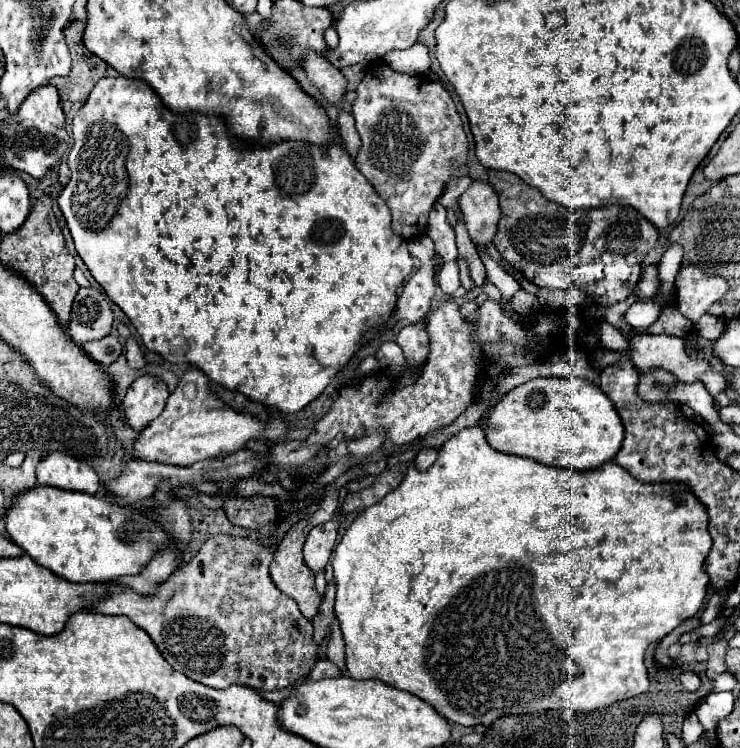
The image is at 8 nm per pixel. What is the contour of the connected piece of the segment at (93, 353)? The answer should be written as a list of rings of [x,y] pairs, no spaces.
[[[104,336],[100,340],[92,340],[92,342],[84,342],[82,350],[94,360],[98,362],[102,368],[110,366],[120,354],[122,354],[122,344],[116,336]]]

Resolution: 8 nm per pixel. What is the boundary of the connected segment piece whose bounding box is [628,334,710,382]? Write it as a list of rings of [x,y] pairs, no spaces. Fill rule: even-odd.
[[[640,334],[628,340],[628,354],[638,370],[664,366],[666,370],[678,374],[678,378],[688,382],[698,380],[698,374],[710,370],[704,358],[686,354],[684,342],[680,342],[678,336]]]

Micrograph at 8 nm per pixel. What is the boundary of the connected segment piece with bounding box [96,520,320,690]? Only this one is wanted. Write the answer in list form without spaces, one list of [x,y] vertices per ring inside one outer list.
[[[278,520],[272,526],[274,538],[270,546],[262,546],[254,532],[250,532],[246,538],[228,534],[212,536],[204,542],[192,562],[180,566],[158,588],[154,598],[132,594],[132,590],[120,588],[110,598],[104,596],[102,602],[98,602],[96,612],[128,616],[136,626],[148,632],[152,642],[174,670],[210,688],[224,690],[232,684],[242,684],[256,690],[282,690],[296,680],[308,678],[320,658],[320,648],[312,640],[312,622],[300,614],[292,598],[284,596],[274,586],[268,574],[268,566],[278,544],[278,528],[282,524],[284,522]]]

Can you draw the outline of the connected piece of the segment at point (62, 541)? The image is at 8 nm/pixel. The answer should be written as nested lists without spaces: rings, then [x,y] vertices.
[[[48,486],[24,490],[6,508],[6,532],[40,566],[68,582],[108,582],[138,574],[152,554],[164,546],[164,532],[140,510],[118,506],[106,498]]]

